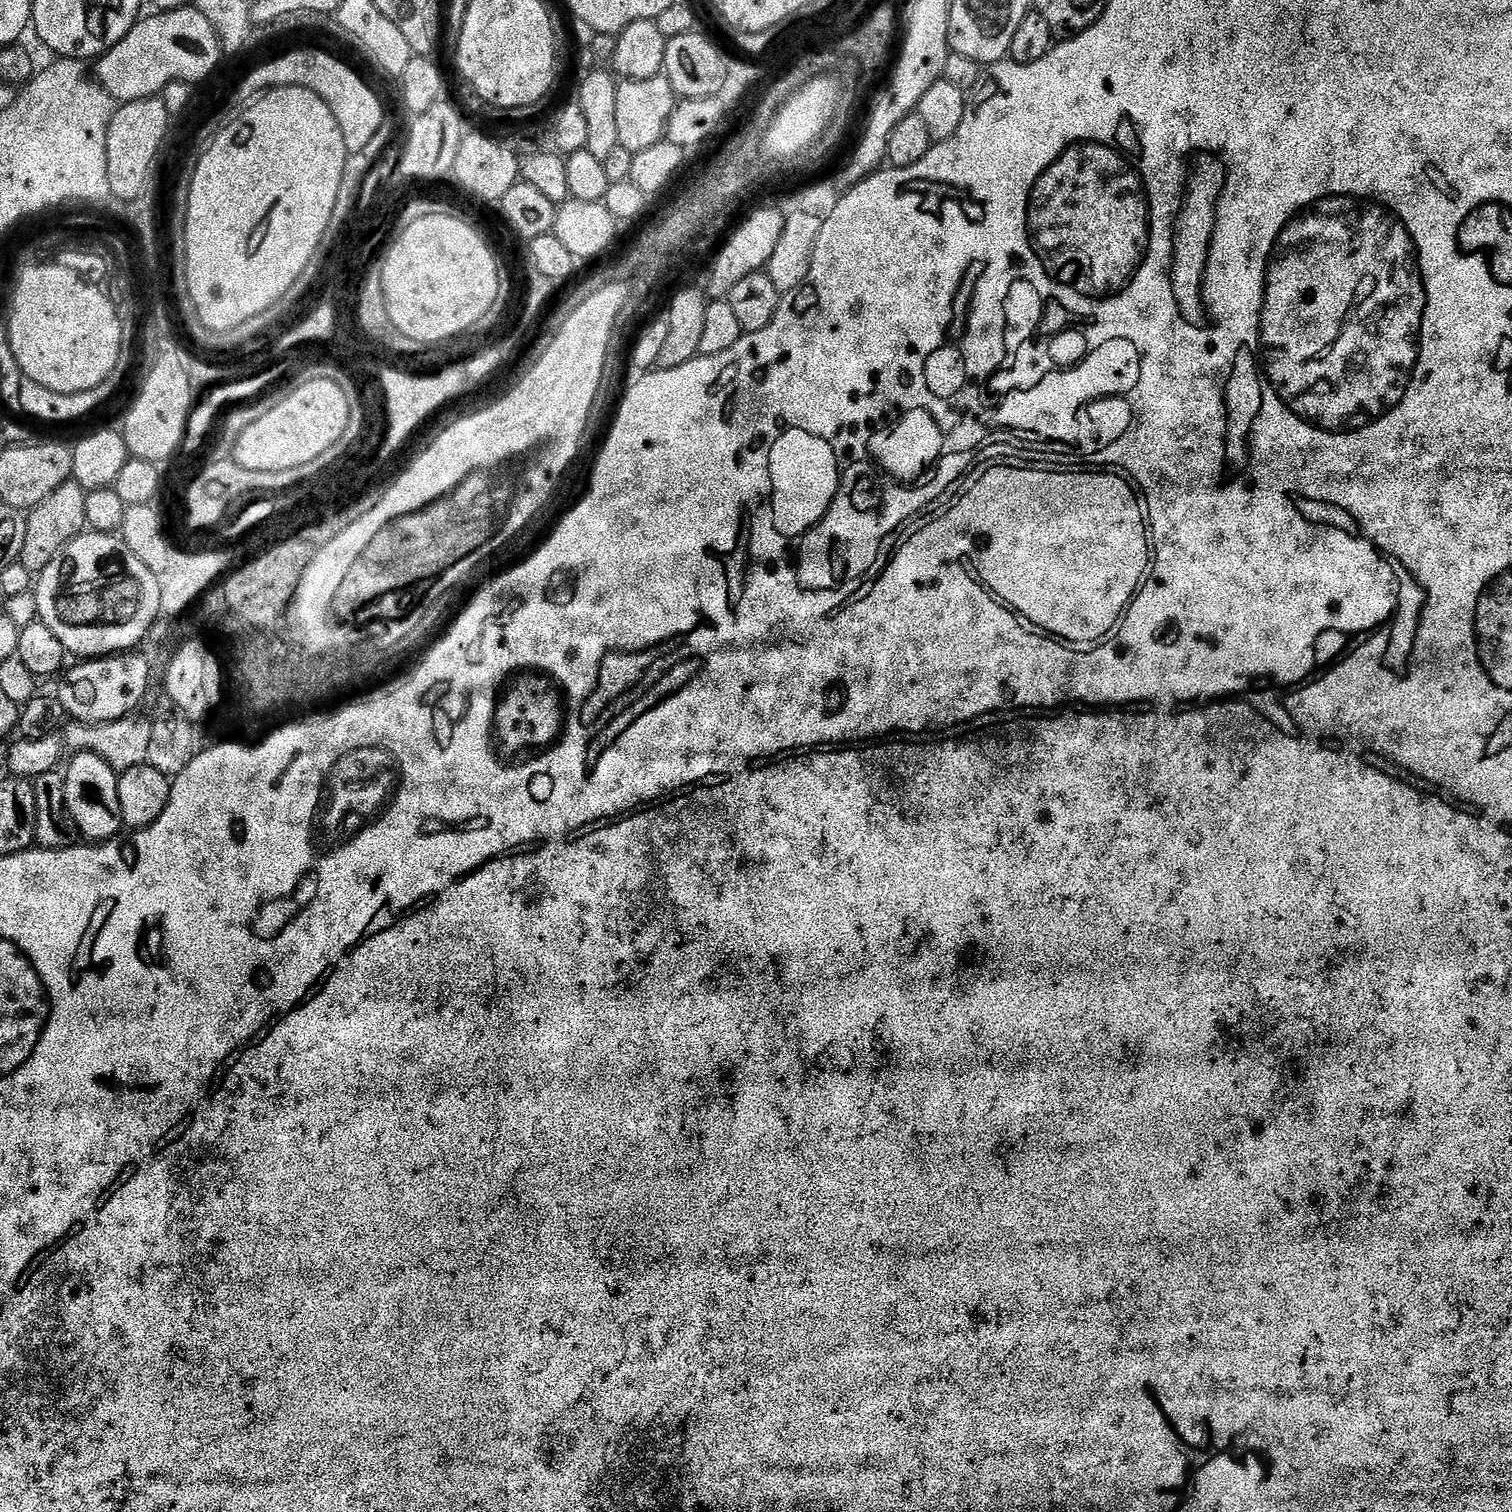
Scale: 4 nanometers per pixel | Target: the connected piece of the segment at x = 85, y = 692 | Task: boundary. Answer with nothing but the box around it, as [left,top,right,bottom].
[58,650,152,724]

